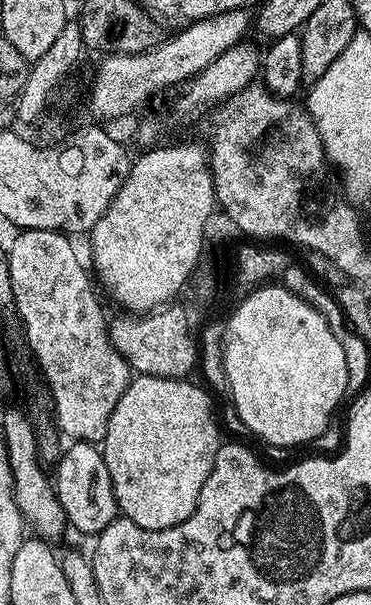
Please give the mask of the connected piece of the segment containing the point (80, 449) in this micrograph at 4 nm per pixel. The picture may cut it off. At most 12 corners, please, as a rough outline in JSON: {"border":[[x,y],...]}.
{"border":[[71,441],[53,471],[69,529],[119,517],[101,449]]}

